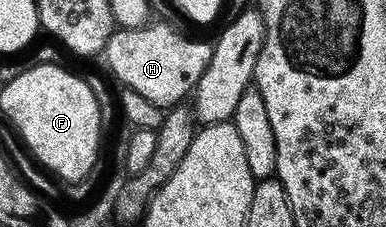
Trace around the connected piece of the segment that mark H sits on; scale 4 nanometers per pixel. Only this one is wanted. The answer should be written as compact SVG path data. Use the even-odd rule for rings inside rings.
M151 21L144 27L137 27L131 31L115 30L114 34L106 43L104 60L110 66L110 71L119 79L119 84L128 89L136 89L136 93L141 93L143 97L148 97L148 101L156 101L163 109L169 109L181 104L193 92L200 81L201 75L208 67L209 59L213 55L213 46L202 39L189 39L186 35L181 35L174 27L169 27L166 23Z

